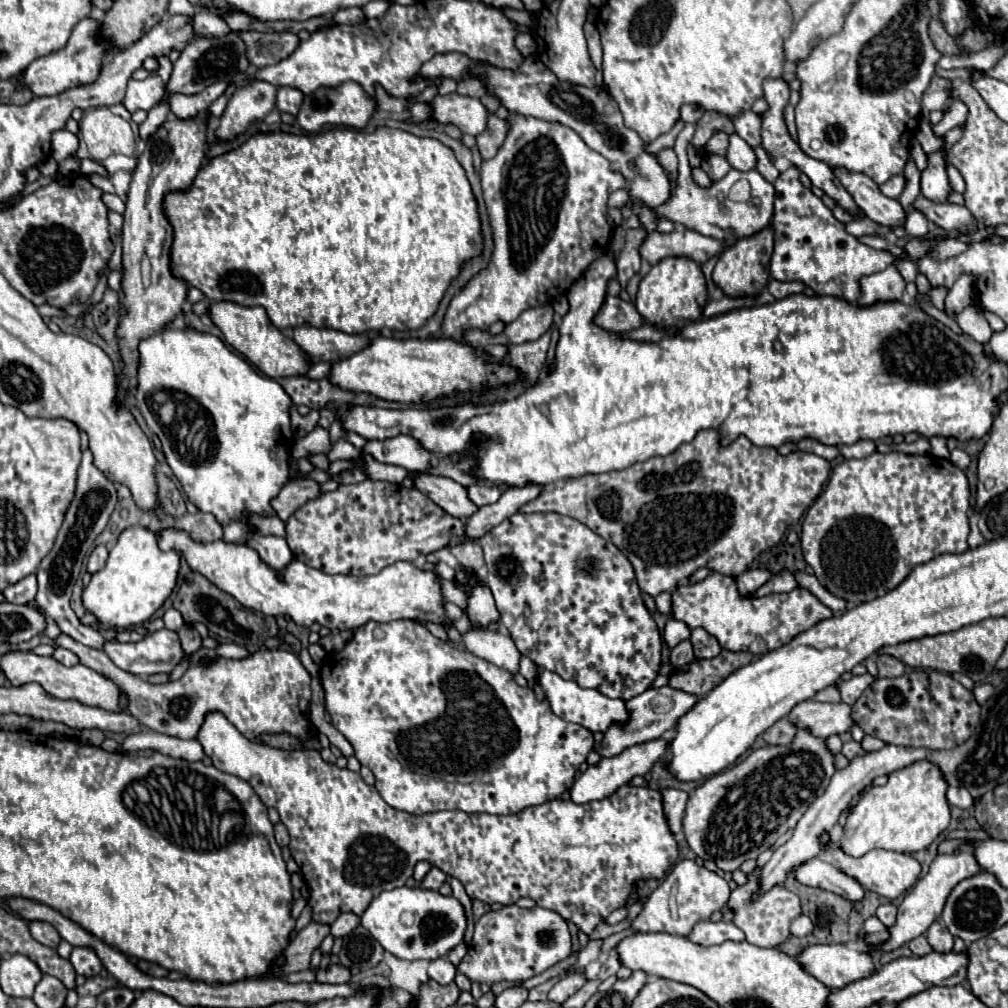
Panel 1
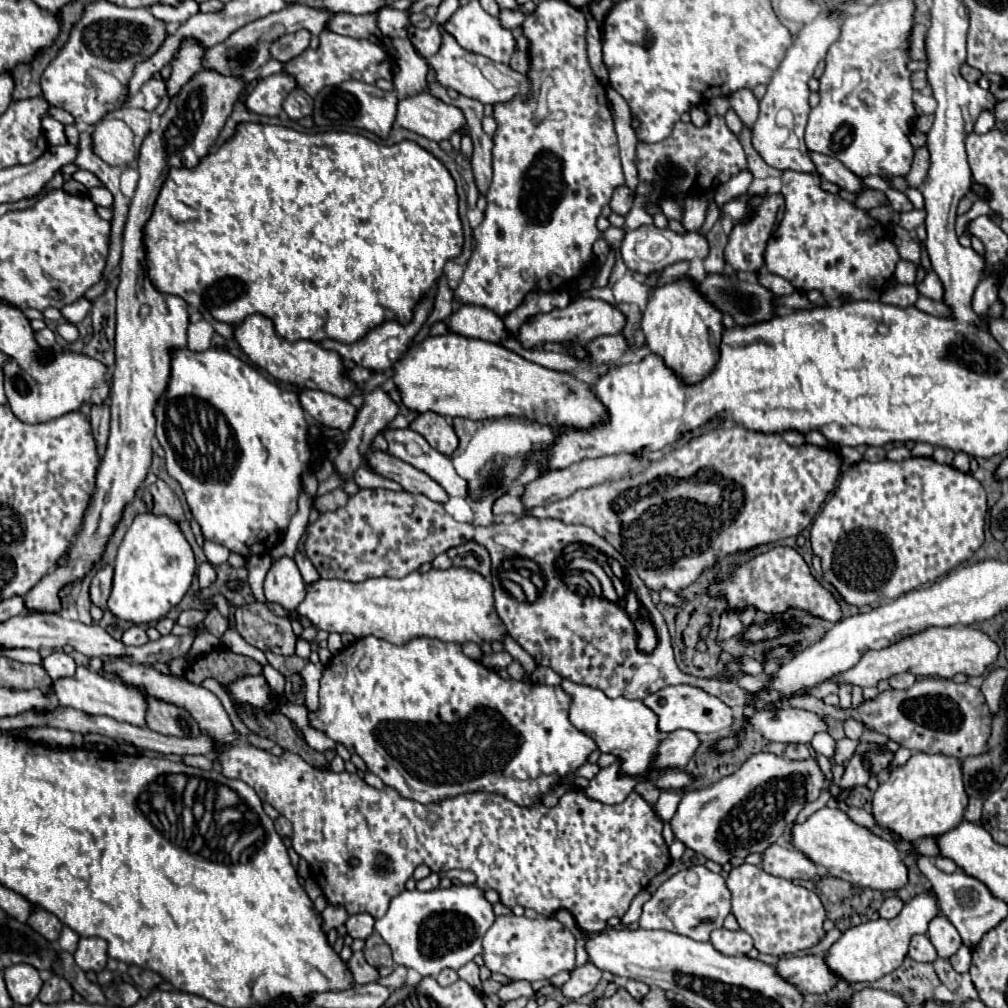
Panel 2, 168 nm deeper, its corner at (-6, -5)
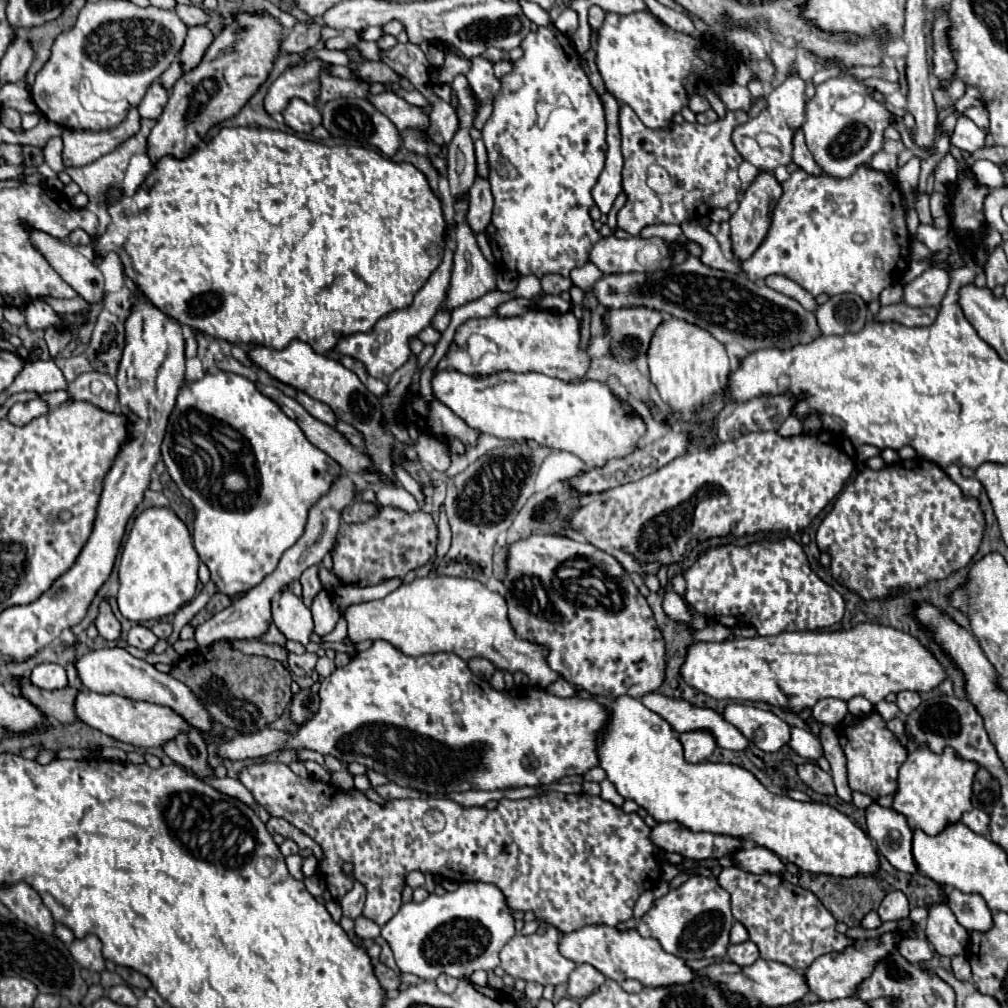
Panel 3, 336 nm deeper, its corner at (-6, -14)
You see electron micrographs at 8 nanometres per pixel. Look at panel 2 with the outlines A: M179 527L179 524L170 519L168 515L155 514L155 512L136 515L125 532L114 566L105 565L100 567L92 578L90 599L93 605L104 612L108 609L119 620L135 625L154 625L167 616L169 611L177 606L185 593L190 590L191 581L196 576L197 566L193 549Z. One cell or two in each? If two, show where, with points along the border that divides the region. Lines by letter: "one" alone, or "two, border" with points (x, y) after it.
A: two, border (114, 566), (110, 592), (106, 602), (108, 608)

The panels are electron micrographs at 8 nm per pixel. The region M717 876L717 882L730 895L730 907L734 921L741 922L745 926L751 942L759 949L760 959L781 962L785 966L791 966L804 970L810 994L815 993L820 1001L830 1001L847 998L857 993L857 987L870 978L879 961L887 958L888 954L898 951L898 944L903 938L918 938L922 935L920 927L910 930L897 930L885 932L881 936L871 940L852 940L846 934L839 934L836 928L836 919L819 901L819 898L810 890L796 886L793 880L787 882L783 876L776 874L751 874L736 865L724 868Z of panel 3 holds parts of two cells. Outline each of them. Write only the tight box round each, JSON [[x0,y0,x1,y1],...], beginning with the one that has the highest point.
[[717,865,854,970],[804,927,921,1001]]

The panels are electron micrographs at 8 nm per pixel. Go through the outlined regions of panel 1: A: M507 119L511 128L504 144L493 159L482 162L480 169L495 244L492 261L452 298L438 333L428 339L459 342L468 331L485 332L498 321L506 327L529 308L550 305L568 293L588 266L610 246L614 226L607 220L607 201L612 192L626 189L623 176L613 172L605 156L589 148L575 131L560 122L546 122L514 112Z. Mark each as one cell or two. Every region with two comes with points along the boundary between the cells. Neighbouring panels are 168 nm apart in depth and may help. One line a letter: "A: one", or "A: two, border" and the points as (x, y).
A: one

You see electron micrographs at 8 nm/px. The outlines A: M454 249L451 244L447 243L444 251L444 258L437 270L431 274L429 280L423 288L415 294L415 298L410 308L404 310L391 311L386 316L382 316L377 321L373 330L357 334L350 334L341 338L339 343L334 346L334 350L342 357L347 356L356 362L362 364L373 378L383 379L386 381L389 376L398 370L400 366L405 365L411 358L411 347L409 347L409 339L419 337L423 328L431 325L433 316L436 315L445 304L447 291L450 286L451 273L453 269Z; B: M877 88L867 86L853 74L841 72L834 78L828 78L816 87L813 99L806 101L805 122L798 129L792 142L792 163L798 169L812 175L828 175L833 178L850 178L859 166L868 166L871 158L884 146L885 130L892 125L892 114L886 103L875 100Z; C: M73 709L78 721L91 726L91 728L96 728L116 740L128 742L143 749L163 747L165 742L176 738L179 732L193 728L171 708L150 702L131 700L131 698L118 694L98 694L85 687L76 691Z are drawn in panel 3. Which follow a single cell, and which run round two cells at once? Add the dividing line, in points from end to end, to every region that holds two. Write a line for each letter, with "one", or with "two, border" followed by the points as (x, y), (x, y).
A: one
B: two, border (802, 129), (806, 148), (824, 174)
C: one

